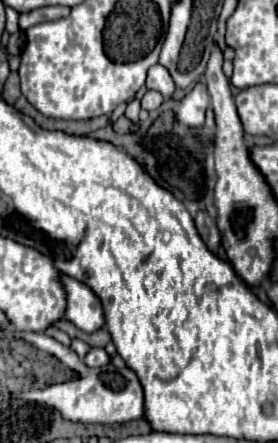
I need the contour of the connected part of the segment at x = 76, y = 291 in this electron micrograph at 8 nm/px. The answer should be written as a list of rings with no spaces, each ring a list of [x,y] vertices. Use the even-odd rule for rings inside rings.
[[[61,275],[63,287],[67,289],[67,311],[65,317],[85,333],[95,333],[105,325],[101,299],[91,291],[91,287],[81,281]]]

